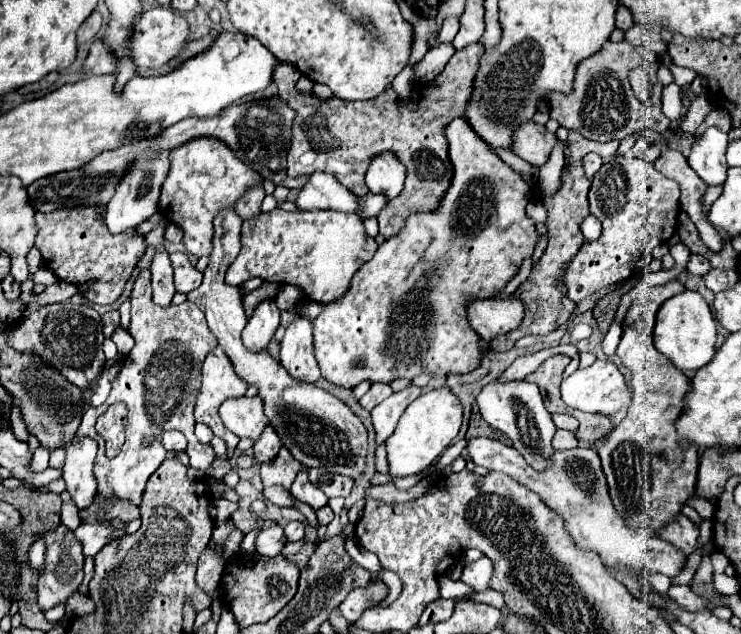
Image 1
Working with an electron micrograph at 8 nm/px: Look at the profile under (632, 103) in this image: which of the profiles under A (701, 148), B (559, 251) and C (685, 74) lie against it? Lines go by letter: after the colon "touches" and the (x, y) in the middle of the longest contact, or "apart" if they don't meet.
A: apart
B: touches (593, 139)
C: apart

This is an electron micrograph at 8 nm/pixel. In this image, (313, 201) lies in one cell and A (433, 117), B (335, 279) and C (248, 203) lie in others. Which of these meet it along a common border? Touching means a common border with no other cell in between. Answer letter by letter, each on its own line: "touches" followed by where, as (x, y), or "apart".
A: touches (328, 173)
B: touches (328, 208)
C: apart

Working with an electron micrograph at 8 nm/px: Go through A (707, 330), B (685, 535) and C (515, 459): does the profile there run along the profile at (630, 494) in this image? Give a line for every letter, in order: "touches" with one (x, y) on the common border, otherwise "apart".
A: touches (664, 355)
B: touches (669, 522)
C: touches (612, 502)

